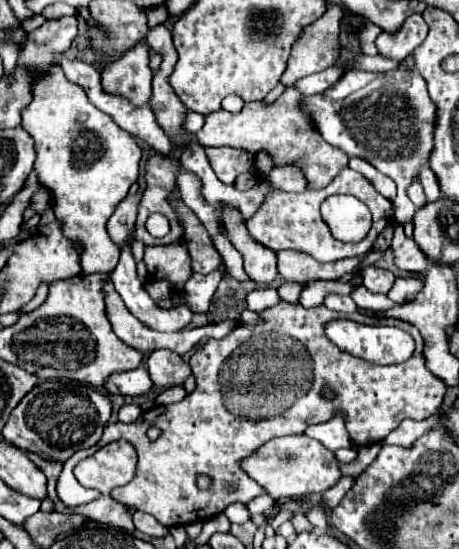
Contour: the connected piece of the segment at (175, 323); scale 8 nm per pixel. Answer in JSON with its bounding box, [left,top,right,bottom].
[110,233,192,333]

